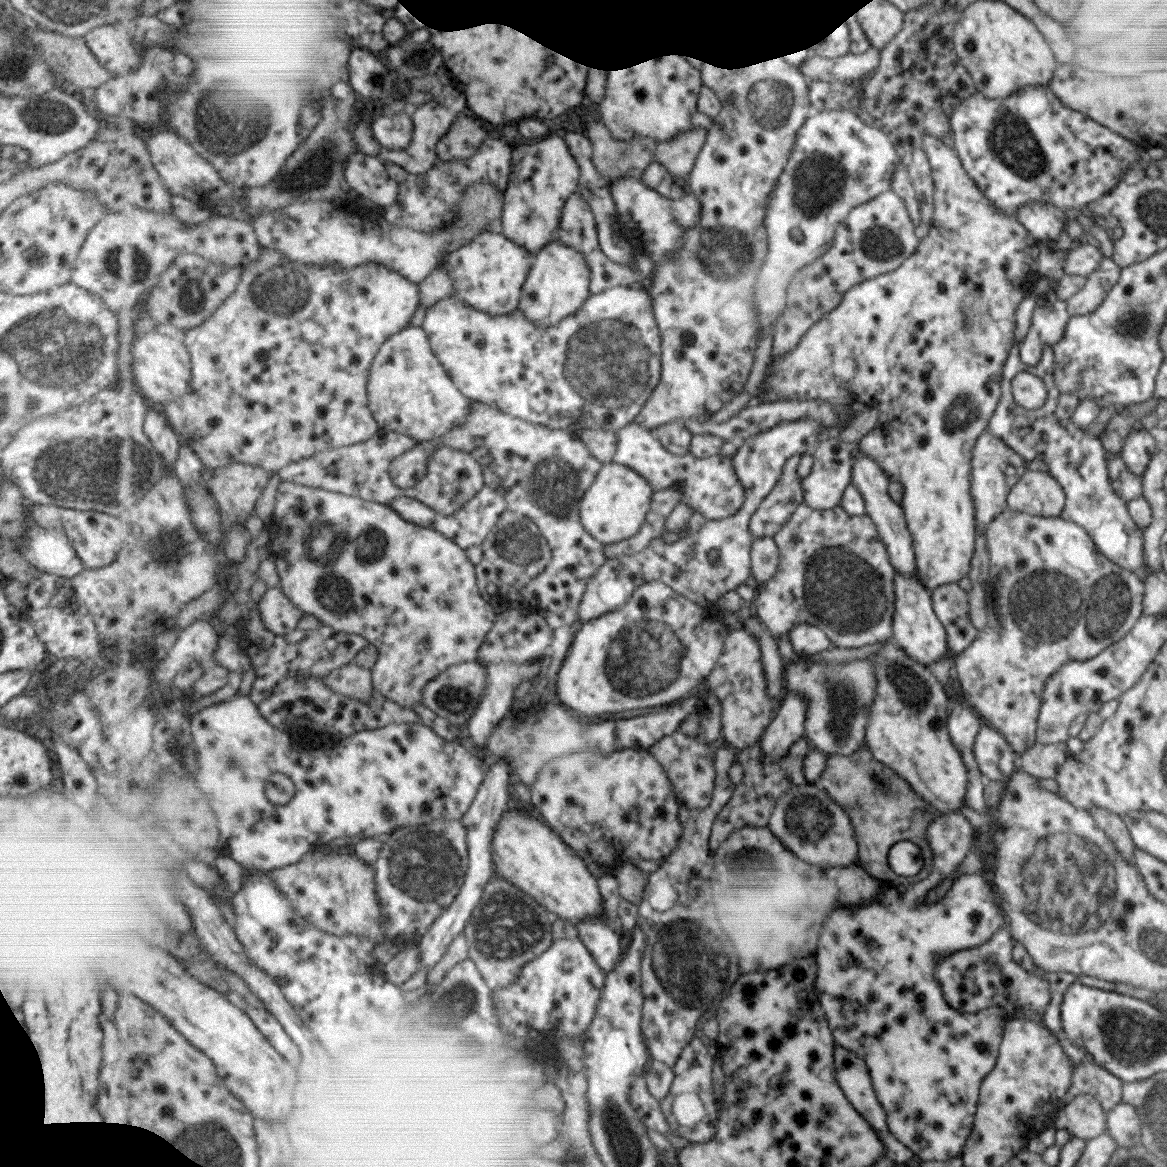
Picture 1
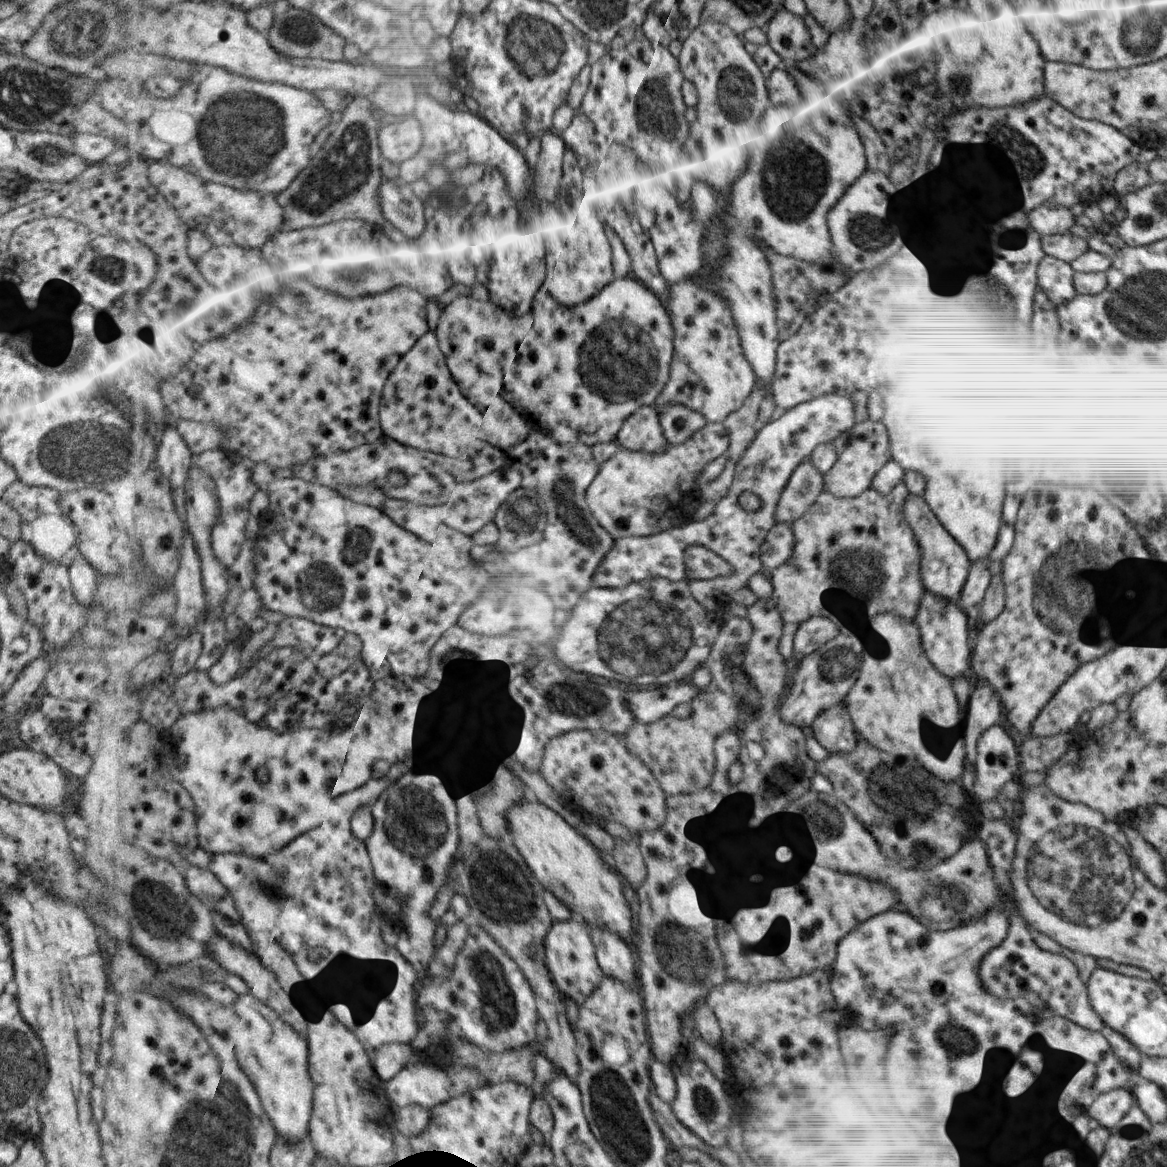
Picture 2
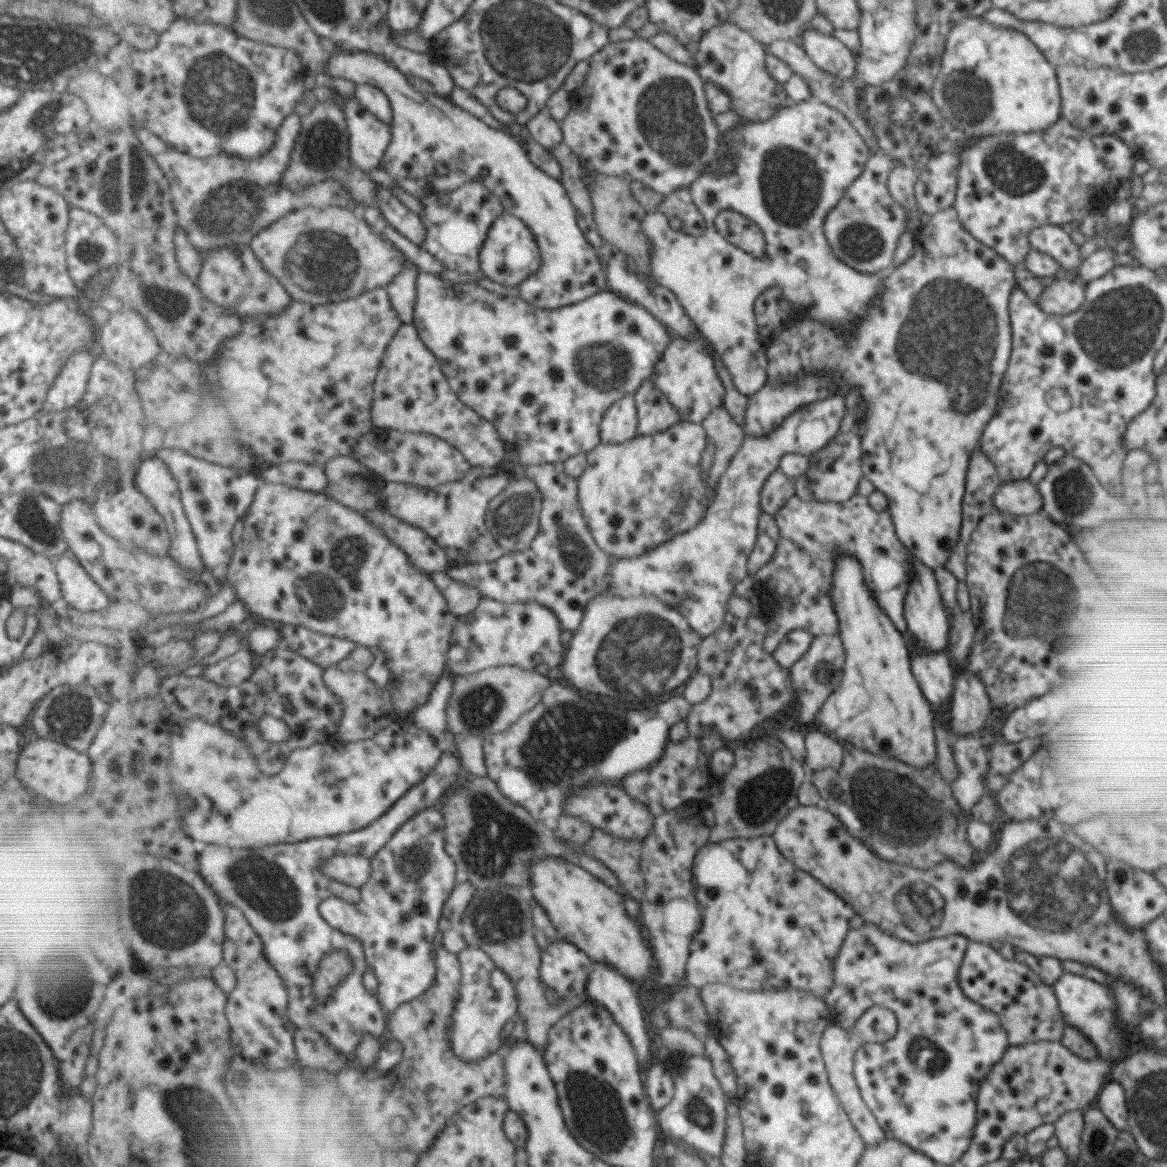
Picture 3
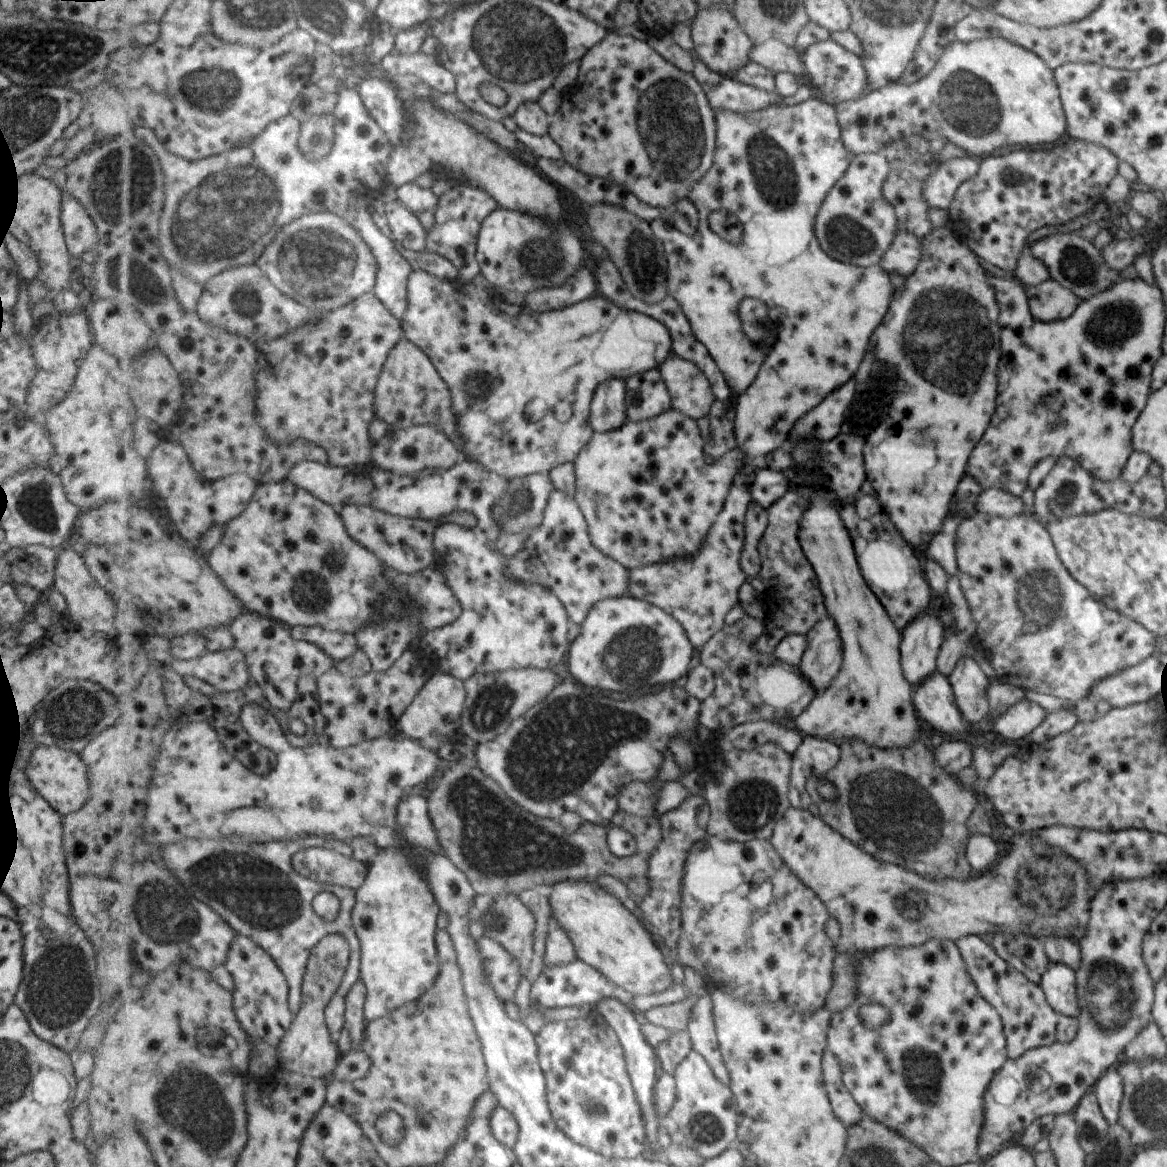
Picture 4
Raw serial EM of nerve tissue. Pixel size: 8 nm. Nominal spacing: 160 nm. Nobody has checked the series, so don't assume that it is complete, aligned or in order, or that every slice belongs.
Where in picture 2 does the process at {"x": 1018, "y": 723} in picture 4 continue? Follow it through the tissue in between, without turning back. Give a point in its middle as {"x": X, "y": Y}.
{"x": 1126, "y": 670}

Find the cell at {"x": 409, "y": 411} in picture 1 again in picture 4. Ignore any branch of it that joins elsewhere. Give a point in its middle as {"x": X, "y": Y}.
{"x": 412, "y": 393}

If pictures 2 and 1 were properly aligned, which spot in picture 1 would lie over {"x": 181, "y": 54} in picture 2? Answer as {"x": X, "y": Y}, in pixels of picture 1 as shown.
{"x": 169, "y": 16}

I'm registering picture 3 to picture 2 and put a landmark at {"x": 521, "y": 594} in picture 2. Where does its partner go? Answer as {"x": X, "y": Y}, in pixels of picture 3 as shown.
{"x": 521, "y": 620}

